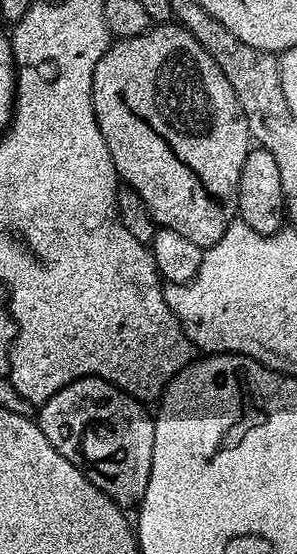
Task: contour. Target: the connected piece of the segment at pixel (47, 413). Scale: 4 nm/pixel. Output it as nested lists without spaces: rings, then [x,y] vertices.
[[[81,377],[68,387],[56,391],[52,399],[48,399],[36,413],[40,431],[72,463],[86,476],[104,495],[110,497],[110,487],[116,485],[148,485],[148,475],[152,475],[152,443],[154,442],[154,417],[146,414],[141,400],[117,389],[110,381],[99,377]]]

